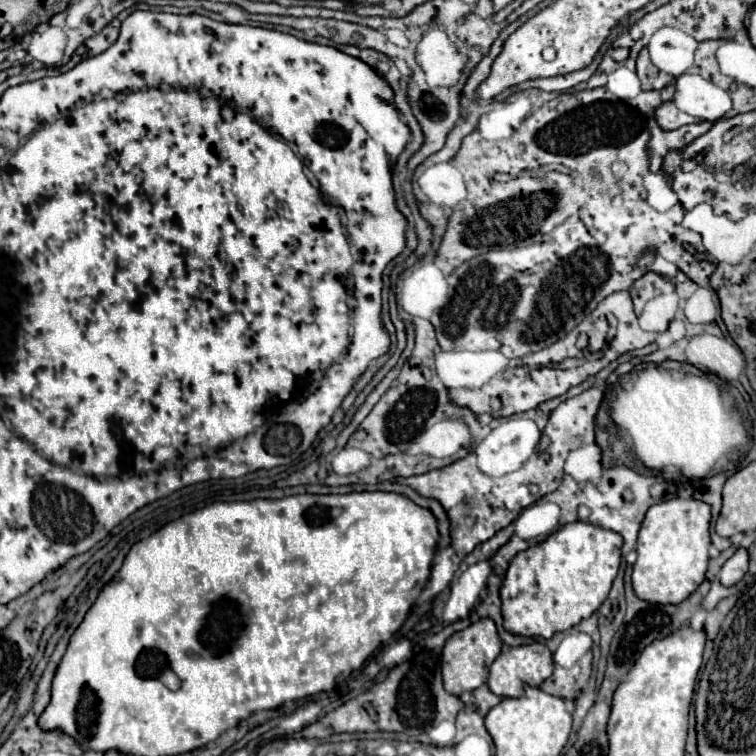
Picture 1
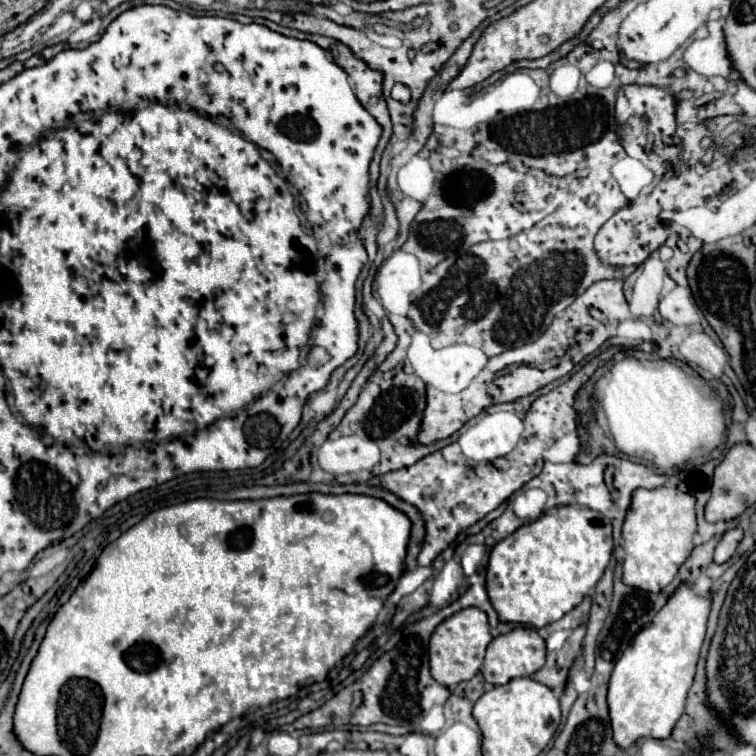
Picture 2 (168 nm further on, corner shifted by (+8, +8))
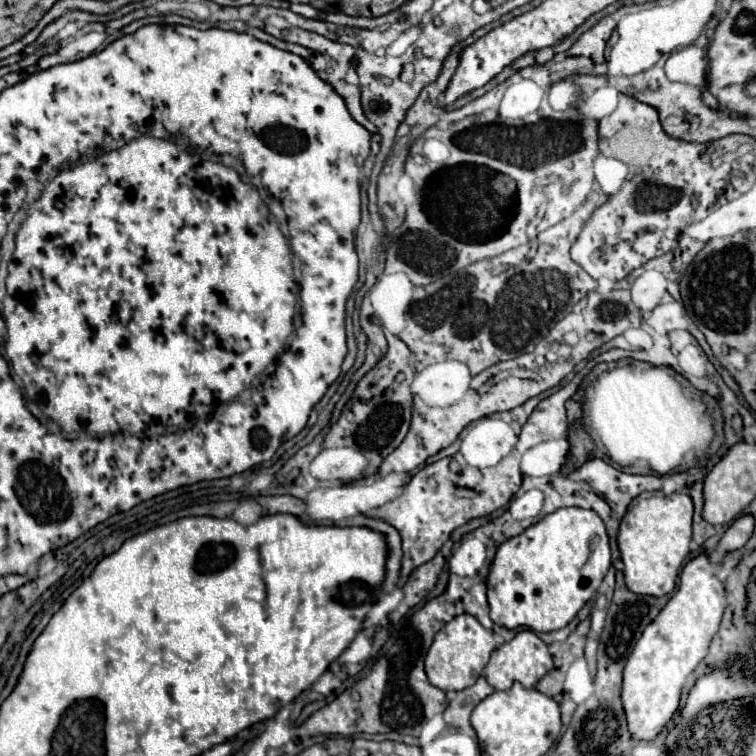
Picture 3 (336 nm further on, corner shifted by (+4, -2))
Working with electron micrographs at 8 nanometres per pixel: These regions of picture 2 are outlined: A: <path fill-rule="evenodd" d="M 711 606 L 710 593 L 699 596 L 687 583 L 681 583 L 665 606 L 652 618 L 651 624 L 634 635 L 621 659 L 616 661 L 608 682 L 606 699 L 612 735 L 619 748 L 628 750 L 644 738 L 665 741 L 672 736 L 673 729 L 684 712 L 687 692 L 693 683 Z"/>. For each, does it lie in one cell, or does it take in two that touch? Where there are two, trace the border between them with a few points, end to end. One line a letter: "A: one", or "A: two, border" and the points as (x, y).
A: one

